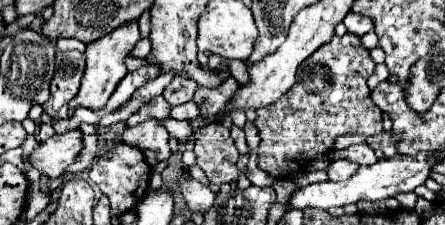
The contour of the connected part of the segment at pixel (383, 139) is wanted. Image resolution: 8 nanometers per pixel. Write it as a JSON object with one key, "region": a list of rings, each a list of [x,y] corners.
{"region":[[[381,131],[377,135],[367,137],[367,145],[371,149],[381,149],[385,157],[393,157],[397,153],[397,139],[393,137],[391,131]]]}

